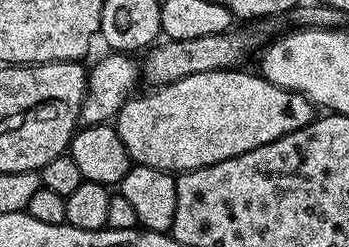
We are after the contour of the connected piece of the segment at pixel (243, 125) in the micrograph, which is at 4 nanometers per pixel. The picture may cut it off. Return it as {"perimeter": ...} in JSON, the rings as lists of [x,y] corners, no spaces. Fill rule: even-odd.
{"perimeter":[[[226,69],[223,71],[212,71],[211,73],[195,73],[191,77],[183,77],[174,83],[164,83],[161,87],[153,87],[149,89],[146,95],[137,93],[130,97],[123,105],[123,109],[118,113],[115,120],[117,132],[123,141],[123,145],[127,149],[130,160],[132,160],[134,164],[143,167],[150,167],[151,169],[159,169],[160,171],[167,171],[170,173],[194,171],[195,169],[203,169],[207,165],[215,165],[219,161],[227,161],[231,157],[239,157],[251,149],[259,149],[259,145],[267,145],[271,141],[275,141],[287,133],[295,133],[299,129],[303,129],[308,123],[313,122],[315,118],[315,104],[307,97],[303,97],[298,91],[288,91],[279,85],[275,85],[271,81],[267,81],[260,73],[253,72],[252,75],[249,71],[241,70],[245,69]]]}

